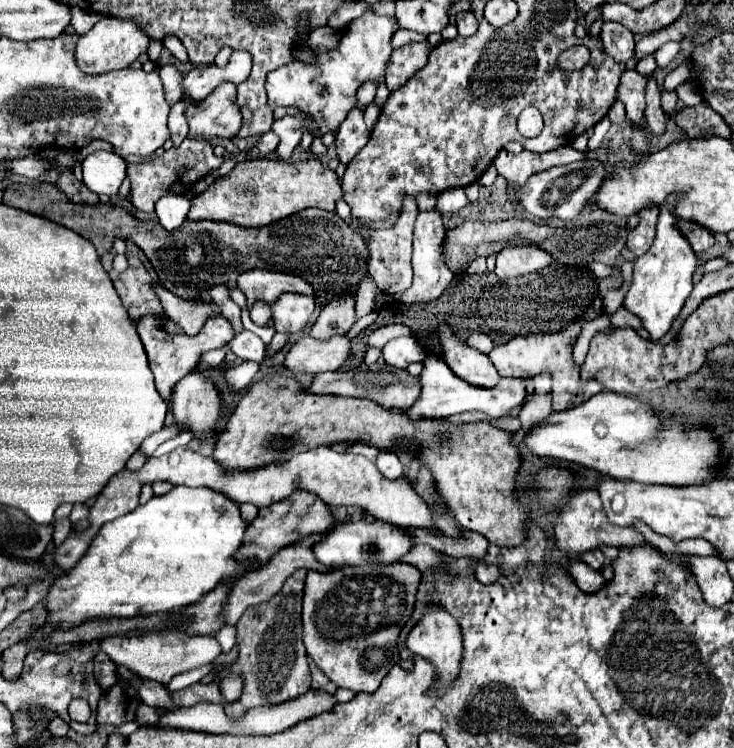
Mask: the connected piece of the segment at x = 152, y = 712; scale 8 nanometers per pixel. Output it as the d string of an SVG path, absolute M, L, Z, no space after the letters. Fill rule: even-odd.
M141 703L137 709L136 718L140 726L156 725L159 721L160 714L155 708Z

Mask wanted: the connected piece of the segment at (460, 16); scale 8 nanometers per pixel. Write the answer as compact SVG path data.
M471 11L457 13L455 25L459 29L459 35L463 35L463 37L469 37L469 35L473 35L477 31L477 19L475 19L475 15Z

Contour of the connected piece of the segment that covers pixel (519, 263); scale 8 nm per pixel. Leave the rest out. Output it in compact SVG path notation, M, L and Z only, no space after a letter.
M507 247L497 255L495 275L499 279L511 279L539 271L553 263L553 257L539 247Z

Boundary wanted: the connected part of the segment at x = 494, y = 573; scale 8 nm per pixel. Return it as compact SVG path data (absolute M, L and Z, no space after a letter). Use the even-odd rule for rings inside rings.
M477 561L473 565L473 573L475 573L479 583L491 585L491 583L495 583L503 575L503 569L499 565L487 565L485 561Z

